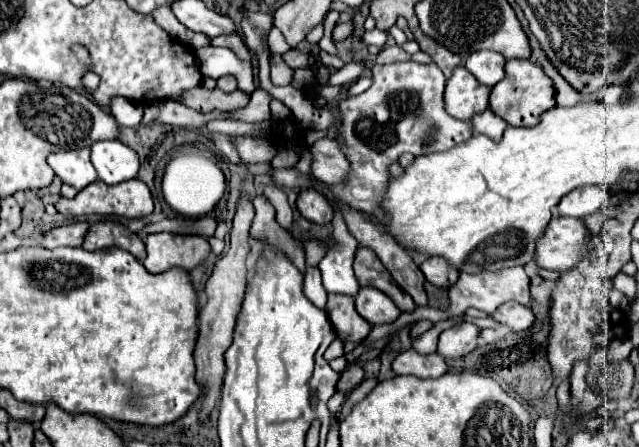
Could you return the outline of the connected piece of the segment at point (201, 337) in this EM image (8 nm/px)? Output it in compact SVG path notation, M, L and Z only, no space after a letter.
M240 197L238 203L238 211L234 215L234 225L232 225L232 233L230 233L230 249L226 255L222 255L206 283L206 295L208 295L208 303L202 307L200 311L200 333L198 333L198 343L196 343L196 351L194 351L194 359L196 359L196 379L202 383L204 387L204 403L202 403L202 421L206 421L206 417L210 415L210 411L218 405L220 401L220 387L222 387L222 379L224 379L224 353L232 343L232 331L236 325L236 315L240 311L240 303L244 297L244 289L246 289L246 257L250 251L250 223L254 217L254 207L250 201L246 201L246 197Z

